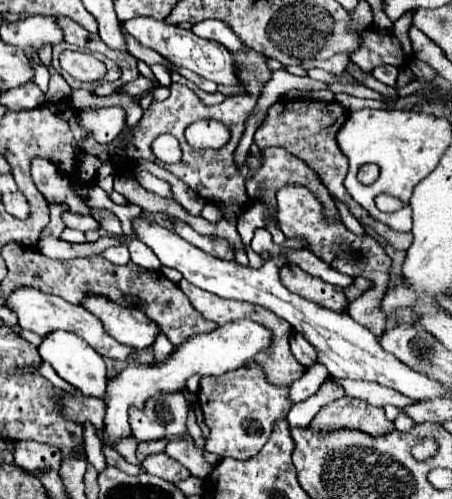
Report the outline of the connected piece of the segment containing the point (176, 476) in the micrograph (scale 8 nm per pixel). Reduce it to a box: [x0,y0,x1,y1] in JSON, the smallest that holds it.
[141,454,191,482]

